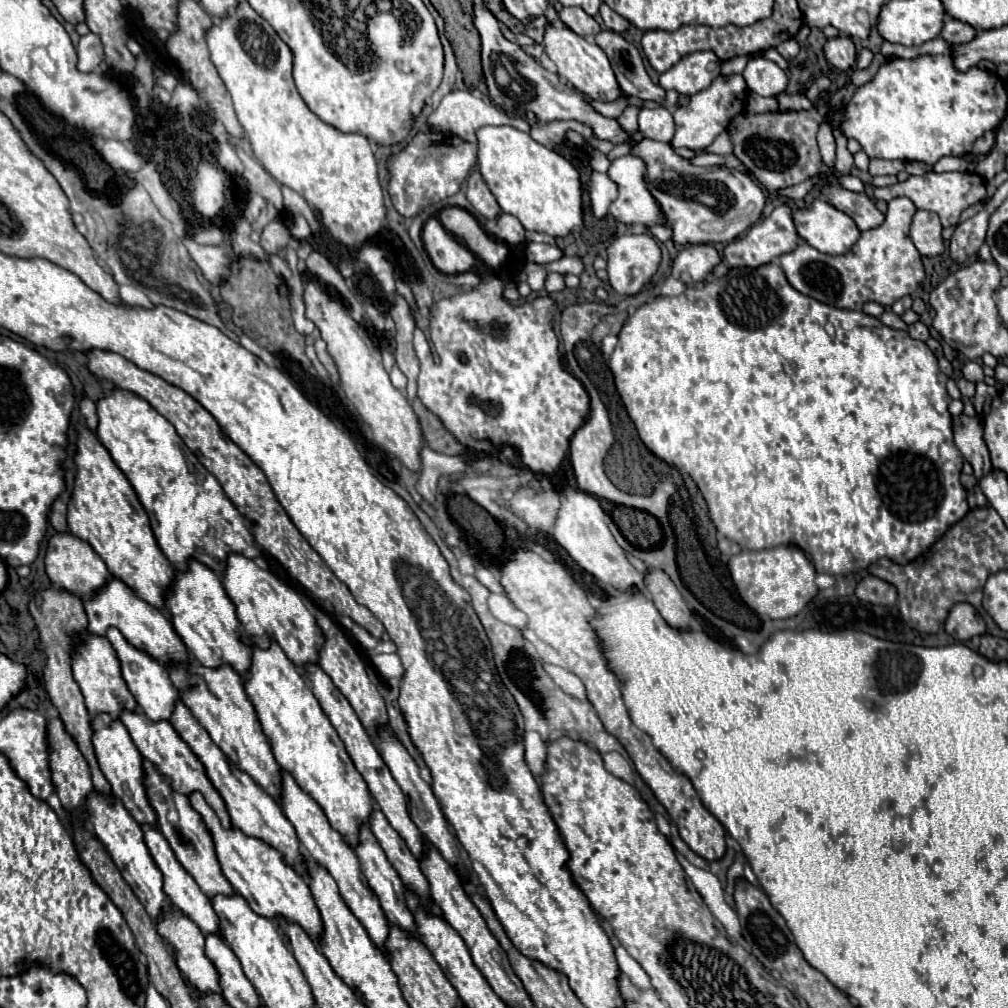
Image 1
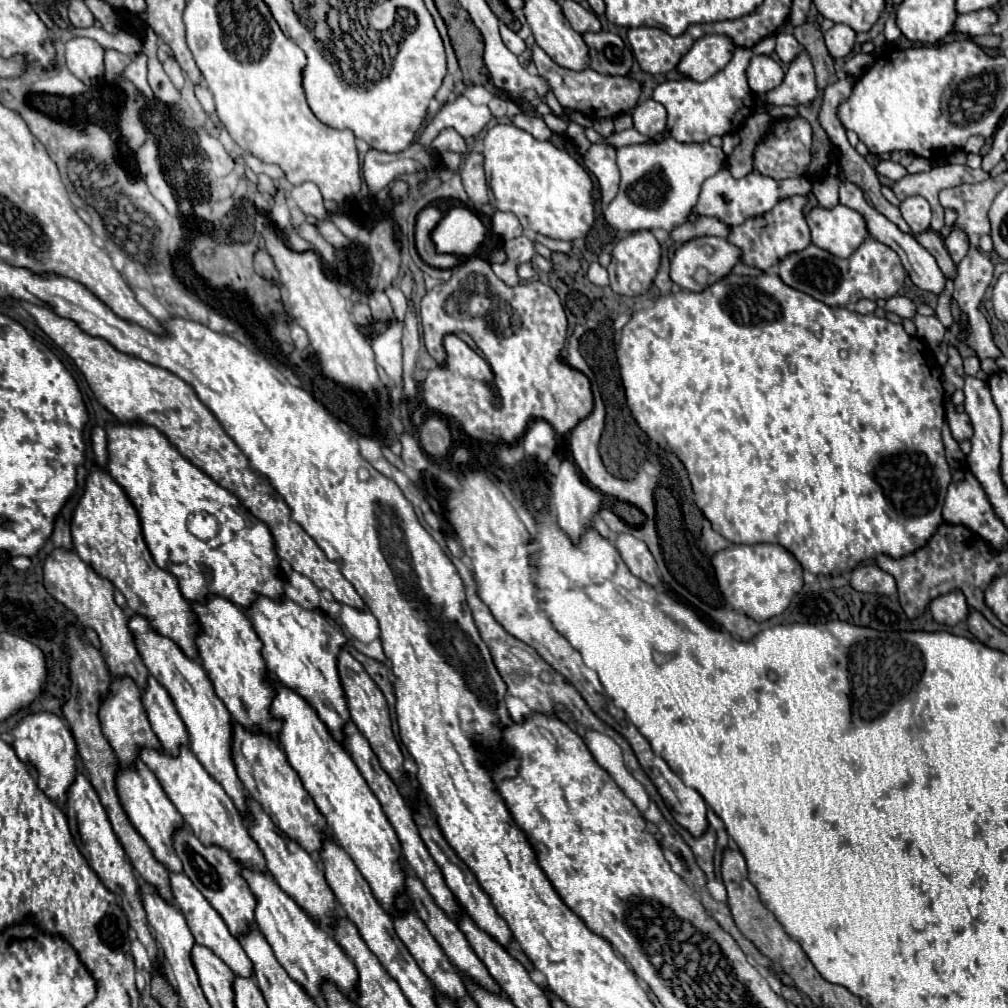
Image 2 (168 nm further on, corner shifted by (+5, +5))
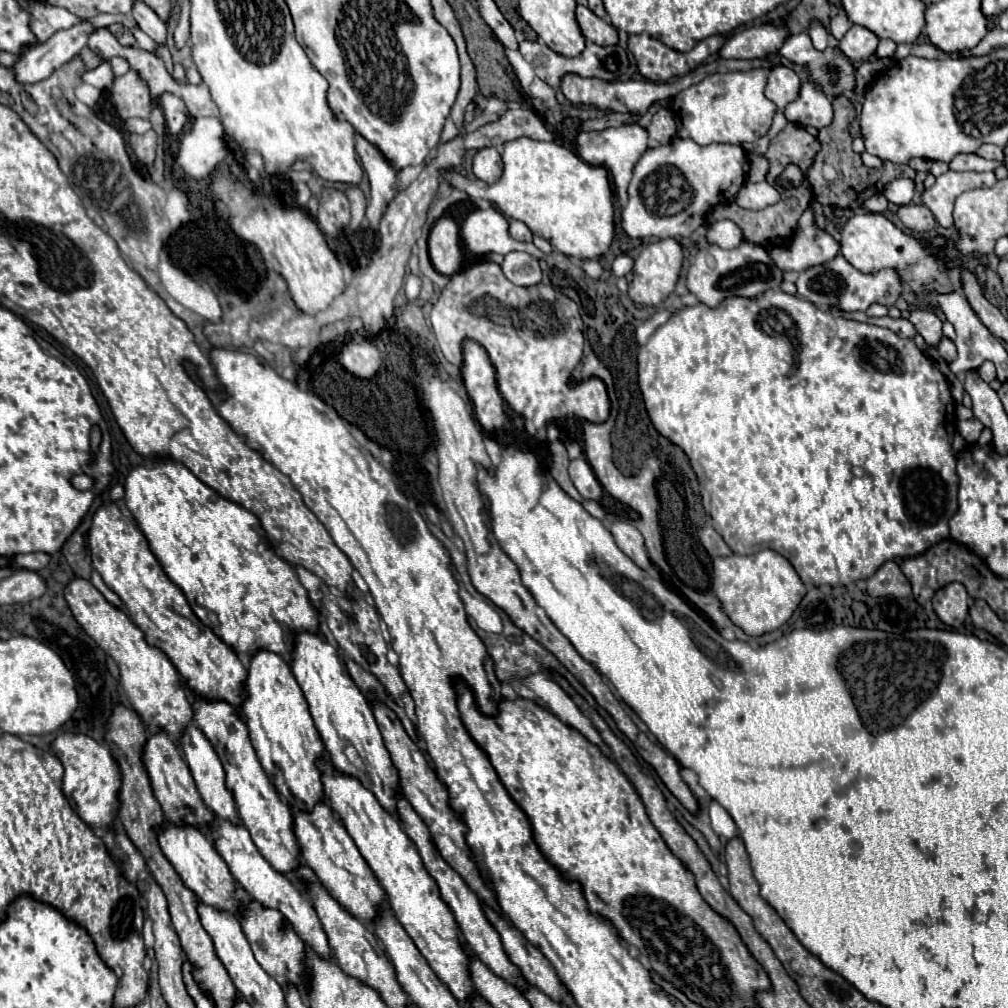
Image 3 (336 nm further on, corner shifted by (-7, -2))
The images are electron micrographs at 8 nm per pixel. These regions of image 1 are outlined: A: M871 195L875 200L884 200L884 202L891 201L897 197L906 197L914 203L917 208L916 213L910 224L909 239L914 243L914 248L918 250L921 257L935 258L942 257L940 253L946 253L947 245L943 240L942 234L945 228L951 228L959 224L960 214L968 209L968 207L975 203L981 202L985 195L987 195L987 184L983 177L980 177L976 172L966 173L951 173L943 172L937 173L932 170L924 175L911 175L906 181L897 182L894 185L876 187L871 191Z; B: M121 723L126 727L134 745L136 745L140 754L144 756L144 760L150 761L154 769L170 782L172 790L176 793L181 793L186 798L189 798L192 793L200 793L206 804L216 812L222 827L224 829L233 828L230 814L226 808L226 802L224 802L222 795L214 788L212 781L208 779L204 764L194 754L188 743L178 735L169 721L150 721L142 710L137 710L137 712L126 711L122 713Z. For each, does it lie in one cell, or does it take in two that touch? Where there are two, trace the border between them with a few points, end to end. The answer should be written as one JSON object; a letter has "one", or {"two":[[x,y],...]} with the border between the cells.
{"A":{"two":[[917,209],[924,208],[935,212],[943,229]]},"B":"one"}

